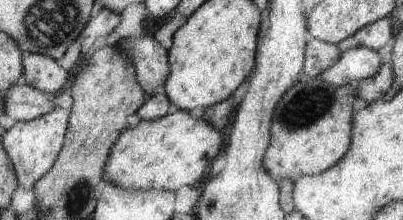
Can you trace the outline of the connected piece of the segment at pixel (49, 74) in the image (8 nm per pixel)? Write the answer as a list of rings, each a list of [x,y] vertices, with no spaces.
[[[38,53],[24,55],[23,83],[42,92],[58,92],[68,82],[66,71],[56,59]]]

